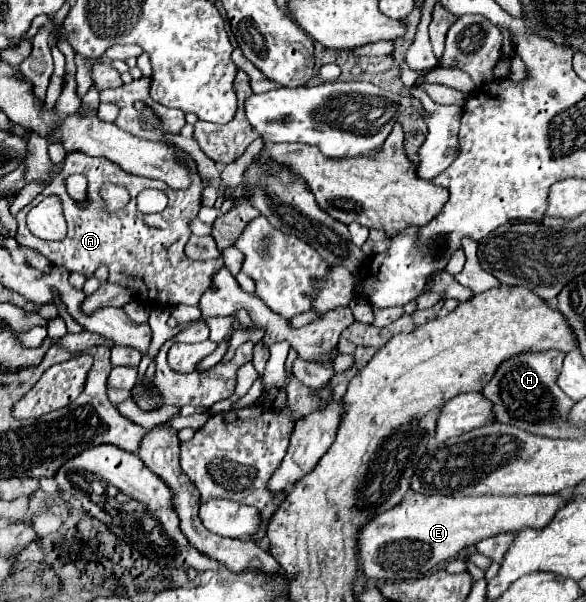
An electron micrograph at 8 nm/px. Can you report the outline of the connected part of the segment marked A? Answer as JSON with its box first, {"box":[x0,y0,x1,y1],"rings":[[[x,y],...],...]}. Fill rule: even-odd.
{"box":[17,152,223,310],"rings":[[[71,152],[63,170],[51,180],[51,184],[17,214],[19,234],[17,242],[25,244],[29,248],[39,250],[43,256],[49,258],[53,266],[65,266],[69,272],[85,274],[87,278],[93,276],[93,272],[103,264],[109,268],[109,282],[125,286],[133,292],[135,300],[141,300],[149,310],[155,308],[173,308],[177,304],[191,304],[197,306],[201,294],[211,286],[211,274],[217,270],[217,266],[223,266],[223,260],[219,262],[191,262],[187,260],[183,248],[191,236],[189,222],[197,216],[201,208],[201,192],[203,192],[203,180],[199,174],[193,174],[193,182],[185,190],[171,190],[165,188],[167,184],[161,180],[149,180],[133,174],[125,174],[125,170],[117,168],[115,162],[109,162],[107,158],[93,158],[87,154]],[[71,174],[83,174],[87,178],[87,200],[85,204],[73,200],[67,194],[65,180]],[[105,182],[115,182],[117,186],[125,186],[131,194],[131,200],[125,208],[105,214],[101,210],[101,198],[99,198],[99,186]],[[145,188],[163,188],[169,196],[167,208],[155,216],[155,226],[149,224],[149,216],[141,214],[135,208],[135,196],[139,190]],[[57,194],[63,200],[65,208],[65,220],[67,220],[67,236],[57,242],[41,240],[33,236],[27,230],[25,216],[35,206],[35,202],[43,200],[45,196]]]}

